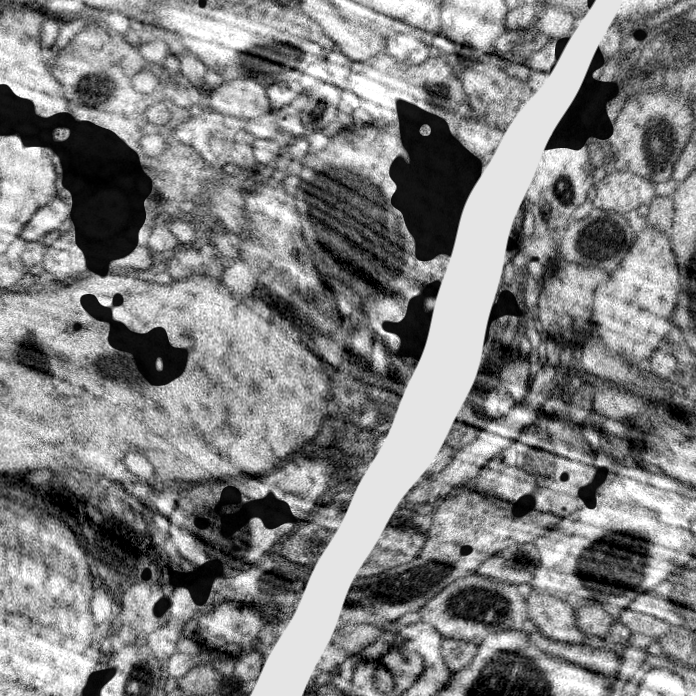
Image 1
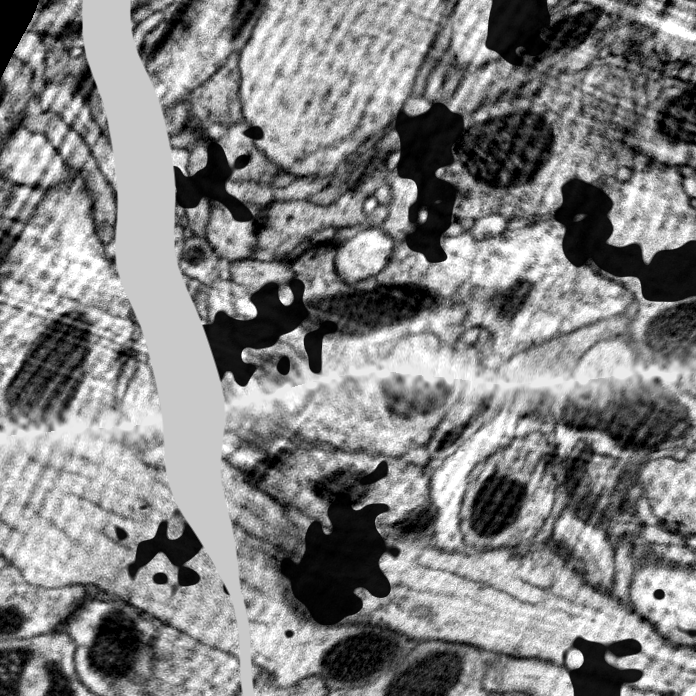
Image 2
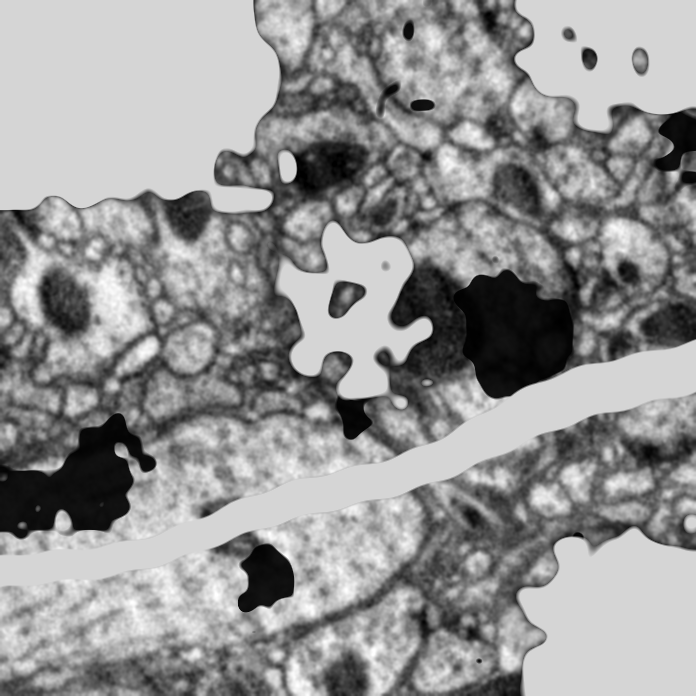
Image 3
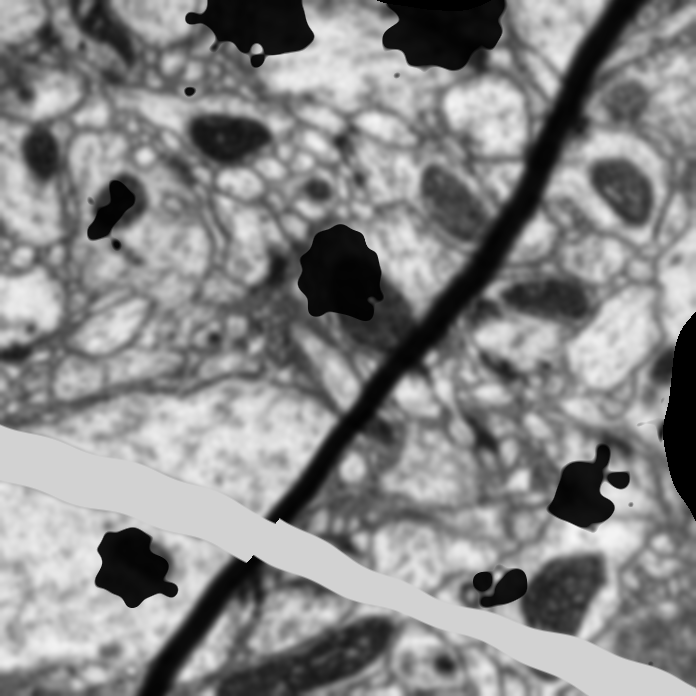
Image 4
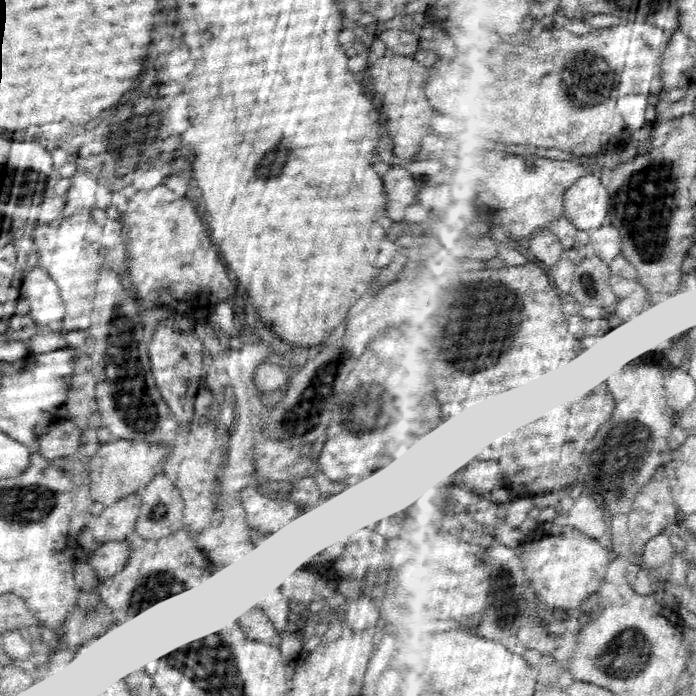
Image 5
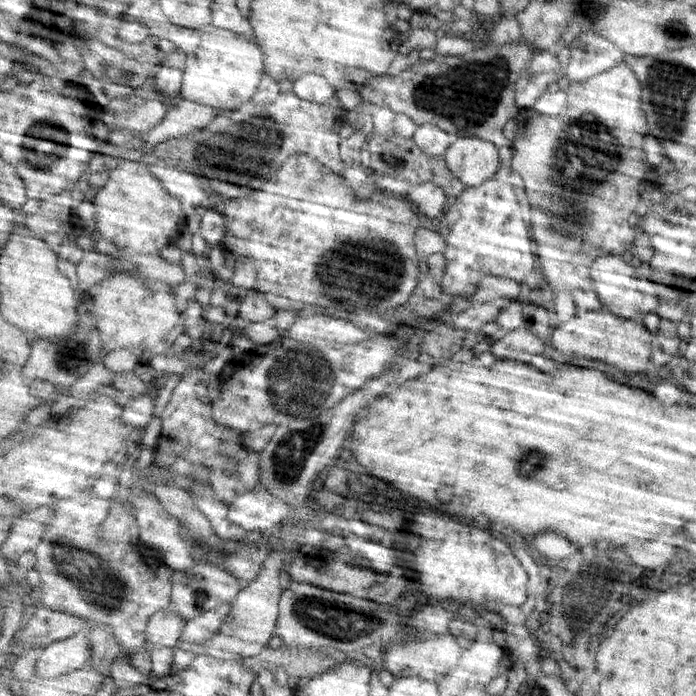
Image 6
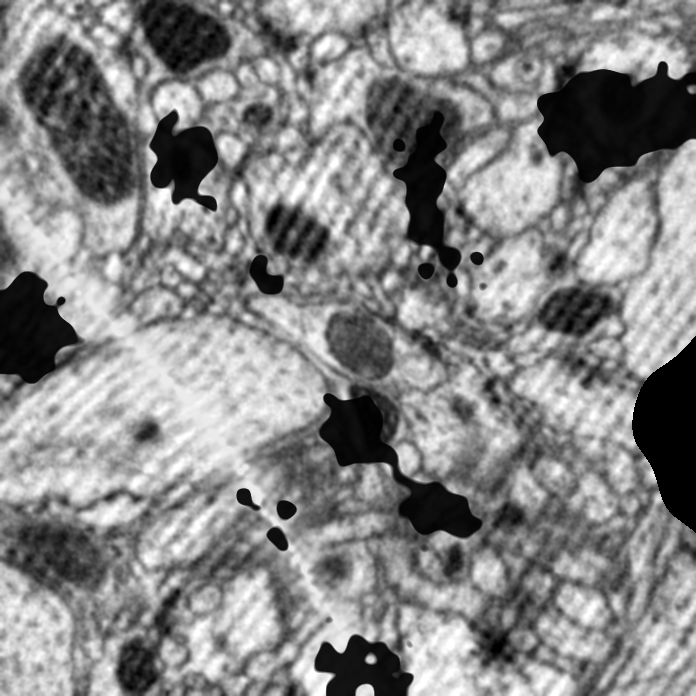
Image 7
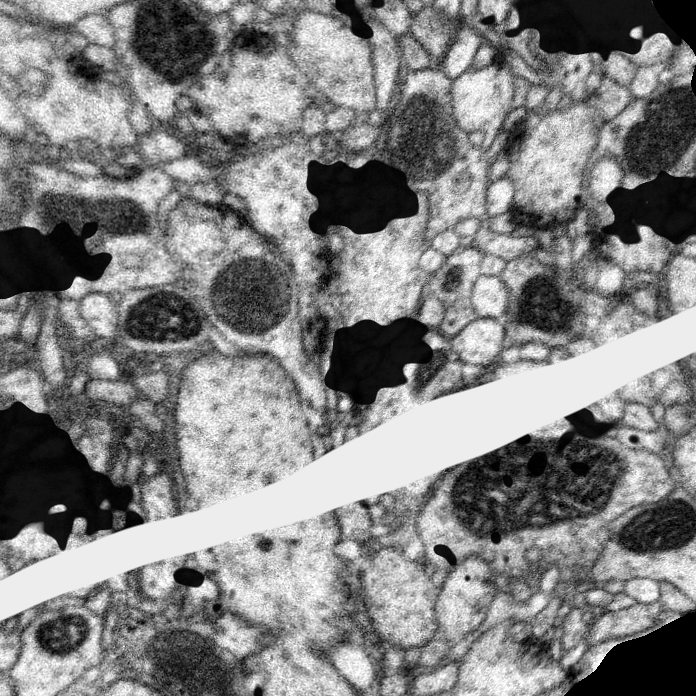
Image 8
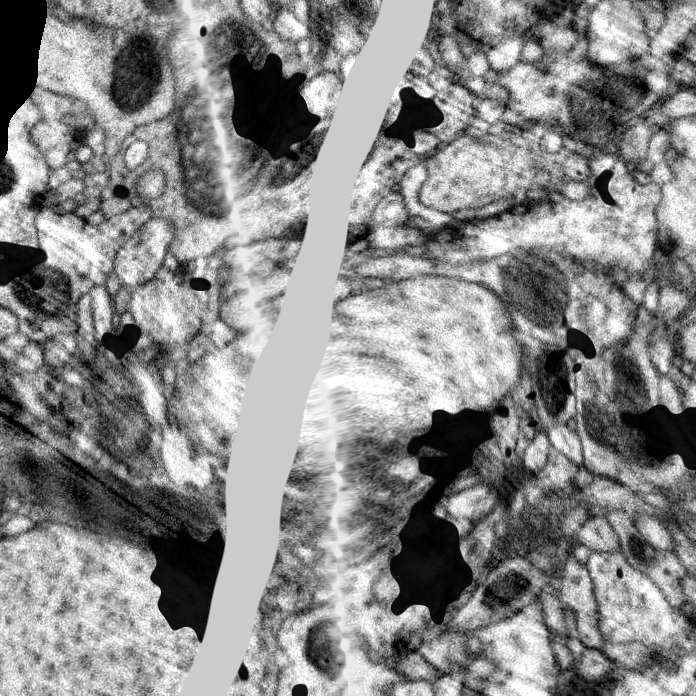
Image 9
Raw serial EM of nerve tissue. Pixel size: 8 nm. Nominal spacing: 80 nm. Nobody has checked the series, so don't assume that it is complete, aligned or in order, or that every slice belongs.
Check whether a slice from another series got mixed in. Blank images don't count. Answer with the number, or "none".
2

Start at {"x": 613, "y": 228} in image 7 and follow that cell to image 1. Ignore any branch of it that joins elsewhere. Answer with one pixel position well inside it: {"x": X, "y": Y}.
{"x": 634, "y": 307}

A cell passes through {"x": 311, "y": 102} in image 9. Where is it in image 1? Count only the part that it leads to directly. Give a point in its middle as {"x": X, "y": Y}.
{"x": 241, "y": 99}

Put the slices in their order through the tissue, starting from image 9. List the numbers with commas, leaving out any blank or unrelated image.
9, 8, 7, 6, 5, 4, 3, 1

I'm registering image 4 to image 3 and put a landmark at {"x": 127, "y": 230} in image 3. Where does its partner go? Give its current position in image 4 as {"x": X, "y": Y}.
{"x": 52, "y": 233}

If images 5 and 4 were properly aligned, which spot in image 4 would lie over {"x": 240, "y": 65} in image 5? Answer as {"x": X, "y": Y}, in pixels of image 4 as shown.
{"x": 50, "y": 604}

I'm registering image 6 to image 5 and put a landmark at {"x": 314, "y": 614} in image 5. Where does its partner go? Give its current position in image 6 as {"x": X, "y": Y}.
{"x": 131, "y": 460}

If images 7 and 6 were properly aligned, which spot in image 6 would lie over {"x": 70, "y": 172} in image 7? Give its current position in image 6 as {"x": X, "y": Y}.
{"x": 601, "y": 228}

